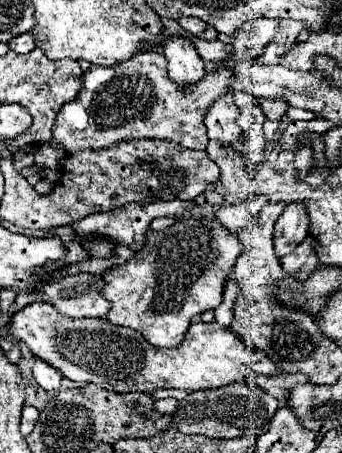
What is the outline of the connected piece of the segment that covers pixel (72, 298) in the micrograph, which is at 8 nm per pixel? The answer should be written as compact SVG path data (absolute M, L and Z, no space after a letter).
M75 274L53 280L45 286L45 302L51 302L65 316L103 318L111 304L101 294L103 278L97 274Z

